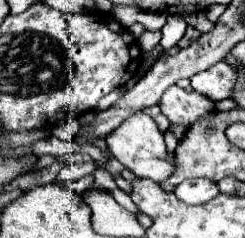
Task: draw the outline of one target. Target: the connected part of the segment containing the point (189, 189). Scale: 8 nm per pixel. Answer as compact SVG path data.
M185 180L175 188L175 196L185 204L205 204L219 194L215 182L209 180Z

